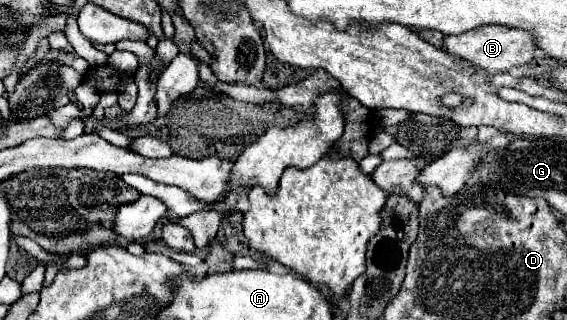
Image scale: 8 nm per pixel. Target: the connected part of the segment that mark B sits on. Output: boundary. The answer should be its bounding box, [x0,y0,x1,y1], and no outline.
[444,25,536,73]

